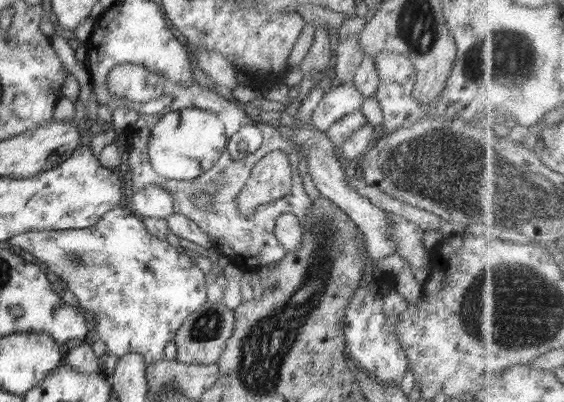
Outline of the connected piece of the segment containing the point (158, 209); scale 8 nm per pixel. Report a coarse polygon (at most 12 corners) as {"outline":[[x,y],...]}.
{"outline":[[156,185],[134,192],[135,213],[166,219],[172,194]]}

